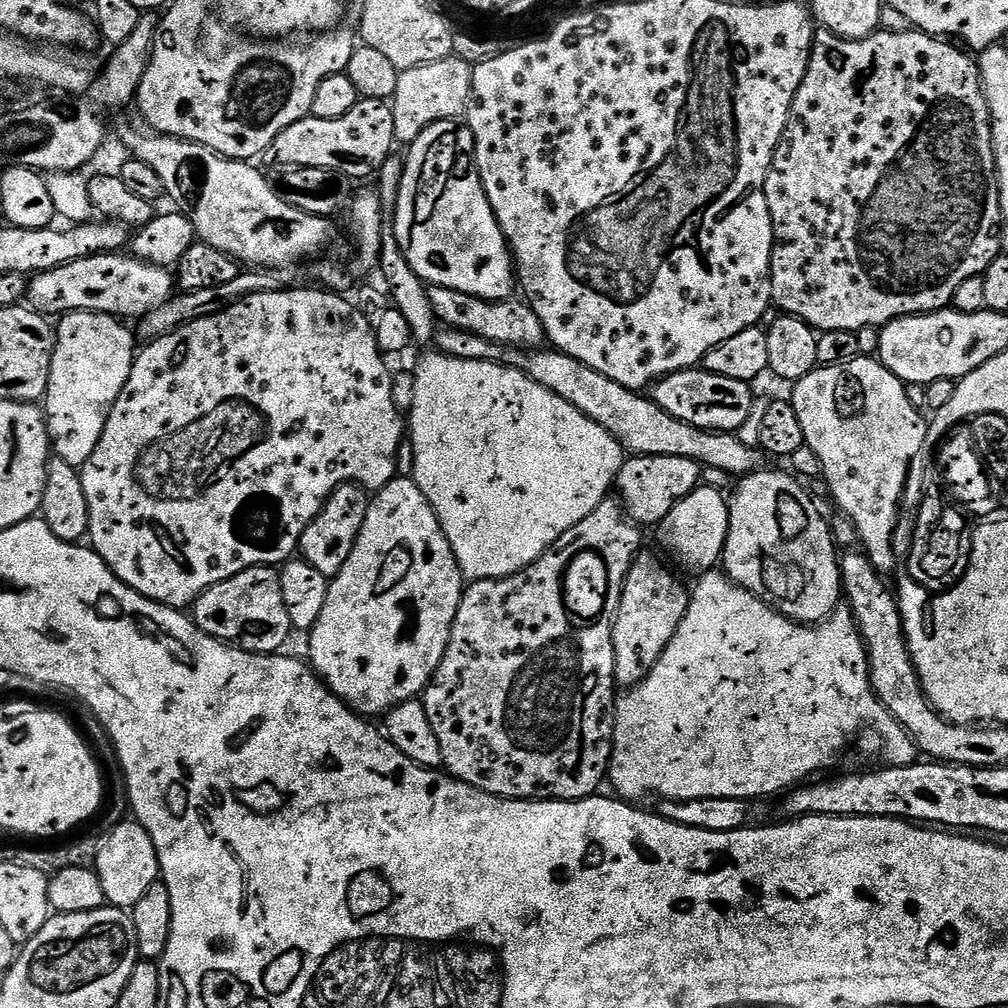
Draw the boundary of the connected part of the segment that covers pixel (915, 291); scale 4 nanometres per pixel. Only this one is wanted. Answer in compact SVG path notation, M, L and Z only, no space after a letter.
M820 30L816 33L816 39L812 41L812 53L808 59L808 69L802 78L802 86L794 94L792 109L788 115L788 125L784 131L784 137L776 148L770 170L766 174L764 193L766 194L766 206L770 206L770 218L772 219L772 304L780 307L781 313L797 316L805 320L809 326L815 328L817 333L833 332L834 330L846 330L857 334L863 333L863 328L879 330L892 320L901 320L903 316L921 316L923 312L938 312L941 308L951 305L954 298L954 290L966 282L966 278L983 276L986 269L992 265L1002 254L1000 248L1000 183L996 177L996 155L994 154L994 142L992 141L992 115L988 113L988 103L984 97L984 88L980 85L980 69L977 61L967 56L967 51L959 52L955 43L944 38L929 36L928 33L919 30L894 34L877 30L873 36L867 36L861 40L843 40L841 36L835 36L830 31Z

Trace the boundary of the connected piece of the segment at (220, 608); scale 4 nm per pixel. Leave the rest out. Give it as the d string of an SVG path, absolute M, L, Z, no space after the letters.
M272 566L247 568L242 574L234 574L234 578L206 589L195 602L194 619L208 636L234 644L245 652L279 653L288 635L294 632L290 614L286 614L286 602L282 602L280 574Z

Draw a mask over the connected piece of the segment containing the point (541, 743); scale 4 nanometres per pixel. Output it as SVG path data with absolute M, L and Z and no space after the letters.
M606 498L585 520L578 522L578 526L566 530L566 534L562 534L562 538L558 538L558 542L542 554L542 558L518 574L497 580L474 580L465 587L450 630L446 654L422 693L426 718L430 718L430 730L434 730L434 738L438 738L438 750L442 750L447 775L506 800L585 800L587 796L597 795L599 788L596 787L605 783L608 766L612 762L612 735L618 699L612 623L616 620L630 566L642 551L639 531L641 529L628 519L619 499Z

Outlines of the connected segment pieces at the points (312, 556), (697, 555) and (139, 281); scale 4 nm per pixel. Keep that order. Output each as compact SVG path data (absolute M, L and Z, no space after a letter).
M359 484L338 486L310 526L306 526L298 552L307 564L318 570L318 574L331 578L340 573L342 566L346 566L346 558L350 558L350 550L354 550L354 542L358 542L362 522L366 522L369 499L369 489L361 488Z
M698 486L682 502L666 514L664 521L658 525L660 544L681 564L695 574L703 574L715 569L721 563L728 537L729 501L716 488Z
M93 254L78 258L78 262L66 262L54 270L35 273L27 281L27 307L45 318L60 318L68 312L139 318L172 299L174 276L167 267L139 260L132 254L124 255Z

